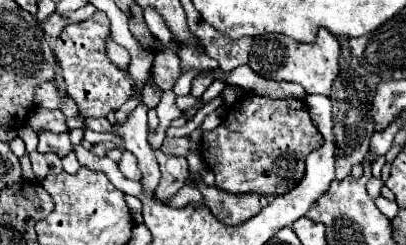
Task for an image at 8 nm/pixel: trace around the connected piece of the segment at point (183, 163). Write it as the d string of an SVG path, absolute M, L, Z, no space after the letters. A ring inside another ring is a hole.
M155 150L155 156L157 156L157 162L159 162L159 168L161 168L161 182L155 190L155 196L159 200L167 200L171 198L179 188L183 188L189 180L189 166L187 166L187 160L185 158L179 158L179 156L169 156L161 150Z

